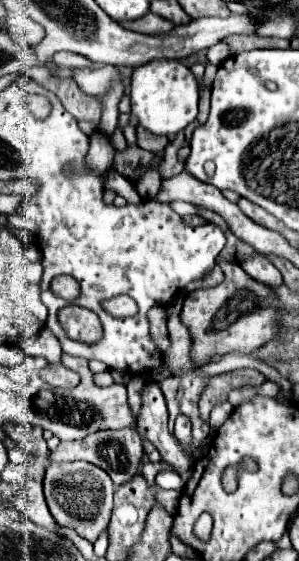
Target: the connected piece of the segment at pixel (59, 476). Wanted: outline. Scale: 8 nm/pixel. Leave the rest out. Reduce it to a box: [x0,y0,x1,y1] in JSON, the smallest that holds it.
[44,462,114,542]

